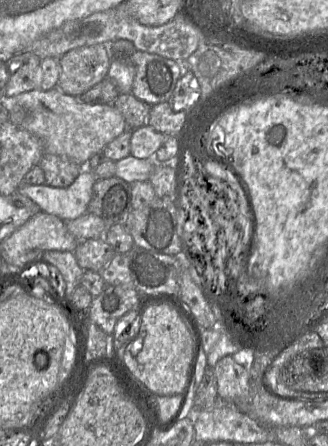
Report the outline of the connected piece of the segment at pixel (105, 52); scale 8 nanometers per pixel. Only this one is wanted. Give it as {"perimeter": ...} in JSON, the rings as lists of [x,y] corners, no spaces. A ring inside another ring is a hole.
{"perimeter":[[[96,44],[72,49],[59,58],[57,88],[80,97],[107,77],[113,53],[108,45]]]}

